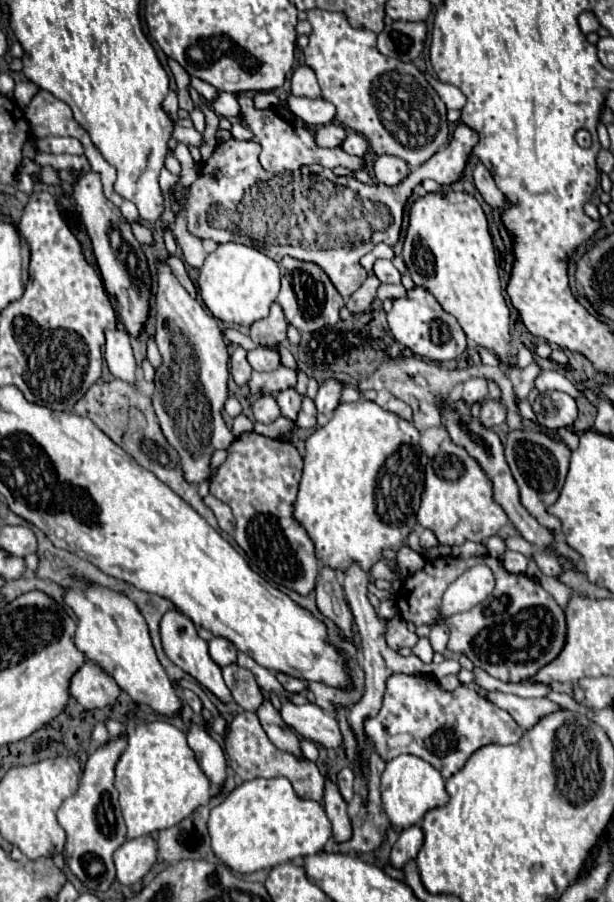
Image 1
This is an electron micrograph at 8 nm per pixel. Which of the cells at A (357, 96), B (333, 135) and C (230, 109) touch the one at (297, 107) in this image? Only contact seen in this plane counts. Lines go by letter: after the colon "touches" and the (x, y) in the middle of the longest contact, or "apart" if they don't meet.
A: touches (332, 104)
B: touches (325, 124)
C: apart

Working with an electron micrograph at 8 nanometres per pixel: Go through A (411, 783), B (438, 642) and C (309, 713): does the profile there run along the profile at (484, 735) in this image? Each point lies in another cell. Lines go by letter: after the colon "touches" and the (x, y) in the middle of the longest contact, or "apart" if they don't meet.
A: touches (429, 763)
B: apart
C: apart

